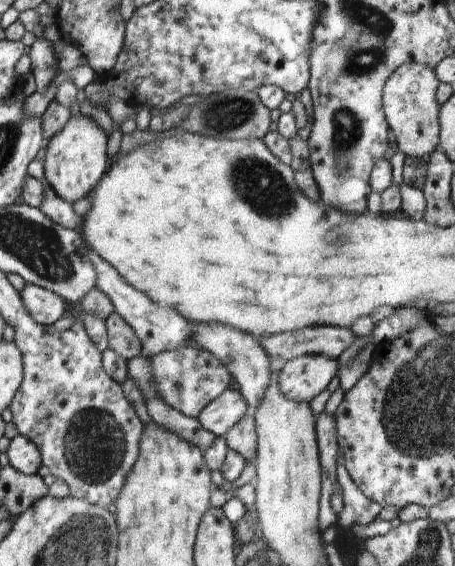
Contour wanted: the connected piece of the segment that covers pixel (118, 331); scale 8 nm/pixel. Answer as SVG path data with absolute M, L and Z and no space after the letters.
M112 312L104 321L108 336L108 348L125 359L140 355L140 340L118 313Z

